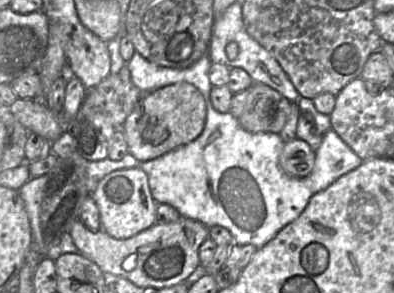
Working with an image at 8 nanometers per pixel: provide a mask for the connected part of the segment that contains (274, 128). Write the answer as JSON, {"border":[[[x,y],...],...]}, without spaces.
{"border":[[[253,83],[249,90],[248,104],[238,117],[240,126],[250,133],[279,134],[288,120],[292,102],[261,83]]]}

